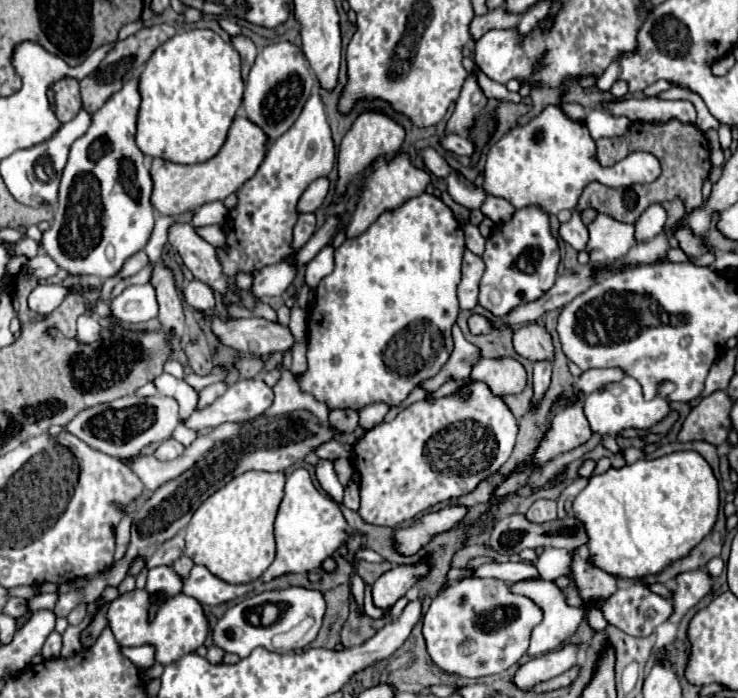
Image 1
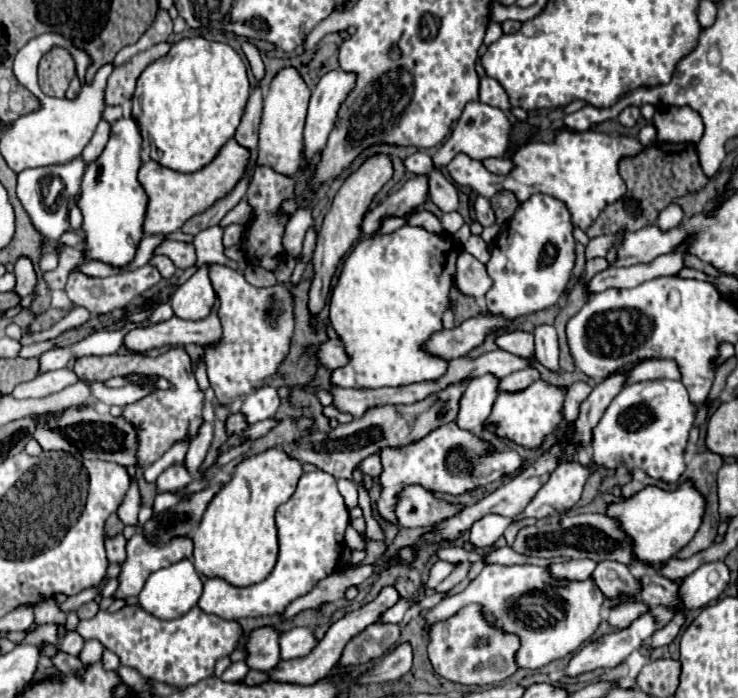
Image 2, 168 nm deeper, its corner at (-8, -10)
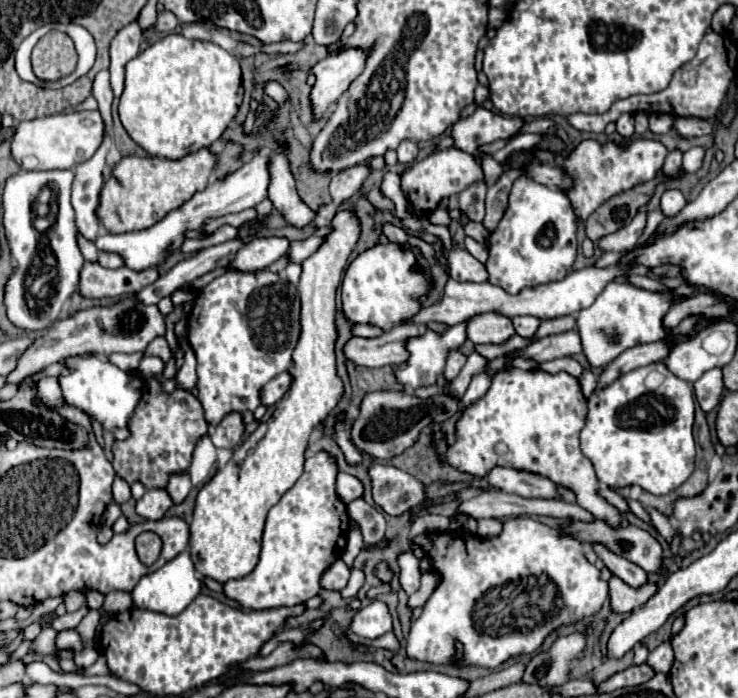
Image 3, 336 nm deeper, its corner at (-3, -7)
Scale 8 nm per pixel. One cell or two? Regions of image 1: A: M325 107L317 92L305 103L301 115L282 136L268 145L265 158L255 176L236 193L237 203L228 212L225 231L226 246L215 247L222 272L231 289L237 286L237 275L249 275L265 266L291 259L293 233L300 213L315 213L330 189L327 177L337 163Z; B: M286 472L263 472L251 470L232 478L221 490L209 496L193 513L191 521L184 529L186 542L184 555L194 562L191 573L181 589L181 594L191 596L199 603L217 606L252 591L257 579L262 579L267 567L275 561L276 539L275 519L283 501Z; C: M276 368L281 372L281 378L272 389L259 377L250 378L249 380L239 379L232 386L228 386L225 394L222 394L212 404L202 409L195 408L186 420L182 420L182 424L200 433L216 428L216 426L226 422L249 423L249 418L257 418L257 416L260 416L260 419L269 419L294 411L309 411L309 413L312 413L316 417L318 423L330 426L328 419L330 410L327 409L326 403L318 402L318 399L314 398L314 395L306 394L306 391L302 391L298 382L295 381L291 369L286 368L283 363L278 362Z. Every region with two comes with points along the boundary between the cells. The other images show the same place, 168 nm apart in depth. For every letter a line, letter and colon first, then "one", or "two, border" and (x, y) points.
A: two, border (326, 177), (324, 175), (317, 177), (302, 192), (296, 205), (300, 212)
B: two, border (194, 565), (204, 565), (213, 574), (227, 582), (252, 584)
C: two, border (272, 389), (273, 397), (271, 404), (264, 411), (263, 417)

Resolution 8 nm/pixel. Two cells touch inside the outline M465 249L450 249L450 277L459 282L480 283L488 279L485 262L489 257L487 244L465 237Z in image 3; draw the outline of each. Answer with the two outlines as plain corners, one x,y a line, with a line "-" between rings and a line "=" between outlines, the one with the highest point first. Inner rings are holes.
465,237
464,239
464,247
466,251
472,255
475,259
478,259
480,263
485,264
486,260
489,257
489,251
487,249
487,244
480,243
473,239
472,237
=
450,249
448,253
450,277
459,282
480,283
488,279
485,264
480,263
465,249

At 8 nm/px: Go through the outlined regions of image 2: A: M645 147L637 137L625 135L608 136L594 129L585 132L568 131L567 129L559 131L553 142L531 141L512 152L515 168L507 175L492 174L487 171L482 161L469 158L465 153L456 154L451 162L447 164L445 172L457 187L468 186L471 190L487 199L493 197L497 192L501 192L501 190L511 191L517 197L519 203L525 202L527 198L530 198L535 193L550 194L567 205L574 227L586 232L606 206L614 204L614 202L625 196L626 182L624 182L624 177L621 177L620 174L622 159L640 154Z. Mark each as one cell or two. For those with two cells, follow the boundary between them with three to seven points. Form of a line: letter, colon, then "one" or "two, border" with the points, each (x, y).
A: one

